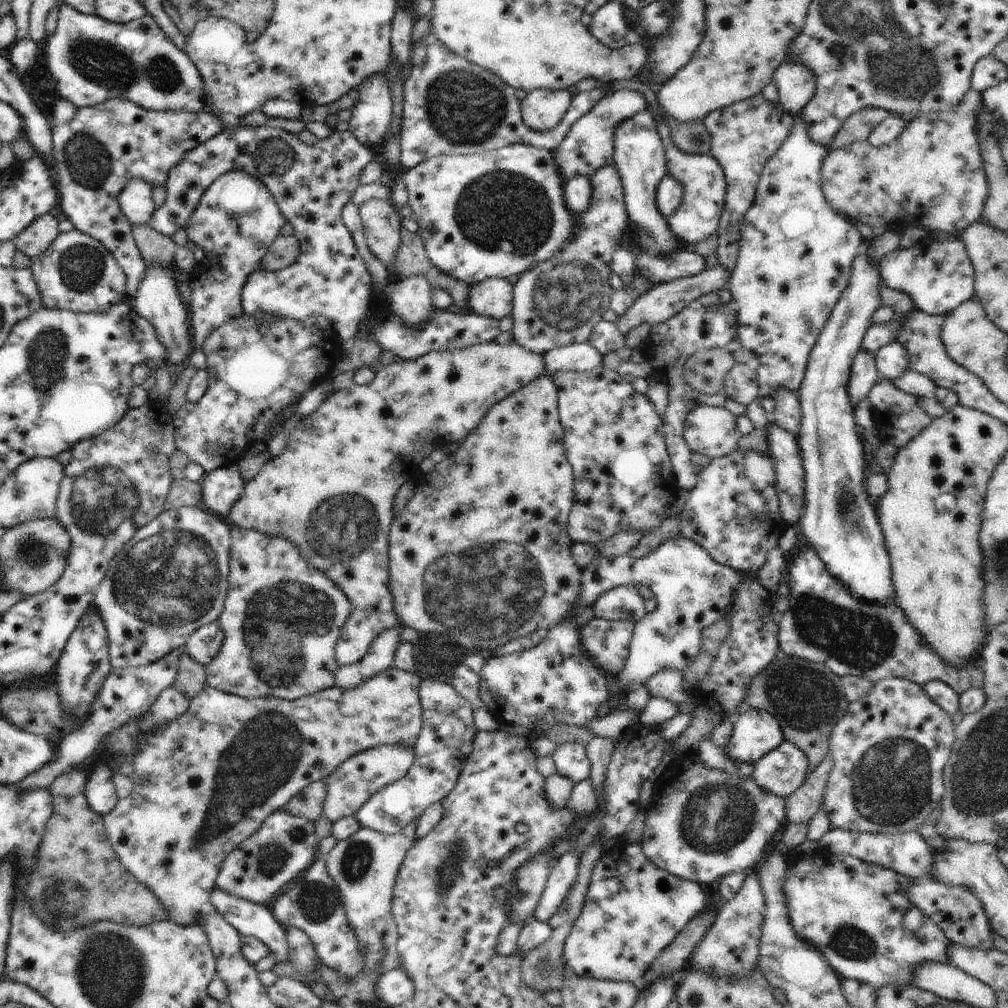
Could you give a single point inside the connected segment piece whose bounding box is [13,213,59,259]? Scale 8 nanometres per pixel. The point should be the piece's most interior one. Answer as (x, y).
(33, 240)

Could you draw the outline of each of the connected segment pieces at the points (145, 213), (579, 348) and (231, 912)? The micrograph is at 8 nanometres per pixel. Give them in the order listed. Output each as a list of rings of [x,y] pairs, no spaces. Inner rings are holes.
[[[140,178],[126,184],[118,202],[123,214],[126,215],[132,226],[149,224],[155,211],[155,205],[152,201],[152,186]]]
[[[587,340],[583,343],[559,346],[543,355],[544,372],[554,376],[556,372],[586,371],[603,362],[600,354]]]
[[[218,888],[211,894],[208,907],[216,909],[230,926],[234,926],[243,936],[258,938],[268,946],[268,954],[272,955],[277,963],[288,960],[290,950],[286,928],[274,918],[271,909],[263,904],[236,898]]]

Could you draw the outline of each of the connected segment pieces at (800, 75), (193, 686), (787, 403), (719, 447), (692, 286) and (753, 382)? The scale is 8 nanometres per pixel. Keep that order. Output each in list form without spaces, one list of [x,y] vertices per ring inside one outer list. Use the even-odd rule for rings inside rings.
[[[786,59],[773,74],[779,104],[791,115],[798,114],[816,92],[816,76],[802,62]]]
[[[184,650],[179,658],[178,672],[171,687],[182,692],[188,700],[194,700],[206,685],[205,666],[196,662]]]
[[[782,388],[772,397],[775,401],[775,407],[773,413],[770,414],[772,417],[770,422],[780,426],[782,430],[788,430],[790,434],[794,434],[798,438],[801,428],[801,408],[798,393]]]
[[[697,405],[694,410],[686,414],[684,422],[684,440],[690,446],[693,453],[700,453],[709,456],[711,459],[720,458],[739,448],[738,442],[743,434],[738,430],[737,416],[734,416],[724,407],[713,407],[707,405]]]
[[[717,263],[714,268],[704,269],[704,272],[701,272],[698,276],[677,278],[653,286],[652,290],[648,291],[648,294],[644,294],[642,298],[638,298],[634,306],[631,306],[630,310],[626,311],[626,314],[618,318],[616,326],[618,326],[618,330],[624,336],[642,323],[647,323],[649,326],[658,326],[658,324],[666,322],[679,312],[682,312],[684,308],[690,306],[695,300],[702,298],[702,296],[716,293],[718,290],[725,288],[729,283],[730,277],[731,273],[721,263]]]
[[[736,363],[726,375],[723,393],[727,398],[748,406],[759,391],[758,371],[755,365]]]

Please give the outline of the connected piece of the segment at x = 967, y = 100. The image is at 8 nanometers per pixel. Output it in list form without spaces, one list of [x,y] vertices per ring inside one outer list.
[[[968,90],[966,96],[962,98],[962,103],[955,107],[954,110],[930,112],[930,114],[922,114],[918,117],[909,117],[907,119],[906,128],[902,130],[902,134],[898,134],[898,138],[894,138],[886,146],[875,147],[867,140],[854,142],[850,146],[842,146],[842,148],[830,149],[822,164],[822,192],[826,202],[830,204],[838,216],[842,216],[856,226],[856,222],[870,226],[870,228],[881,234],[886,229],[903,232],[907,227],[914,226],[918,229],[925,229],[926,232],[946,232],[951,235],[961,235],[968,226],[978,219],[982,214],[982,208],[986,204],[986,196],[988,196],[988,182],[986,182],[986,172],[984,172],[984,162],[980,154],[980,145],[978,144],[977,135],[977,114],[975,108],[983,106],[983,96],[978,90]]]

